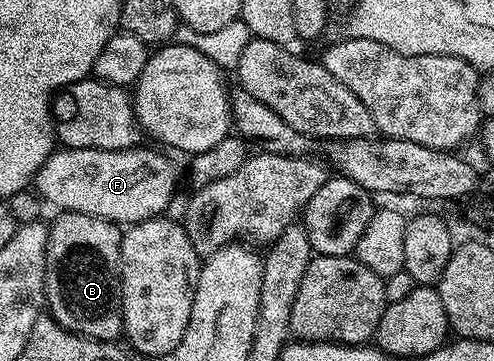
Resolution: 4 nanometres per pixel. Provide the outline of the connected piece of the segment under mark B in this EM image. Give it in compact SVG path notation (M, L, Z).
M63 211L55 214L54 224L48 227L48 245L46 246L46 298L45 306L48 308L49 318L55 319L57 323L70 332L71 335L82 335L85 339L98 339L101 343L114 343L123 334L122 317L120 308L122 305L122 276L120 268L122 265L122 233L123 228L112 221L104 221L100 217L88 217L88 213L72 213Z

